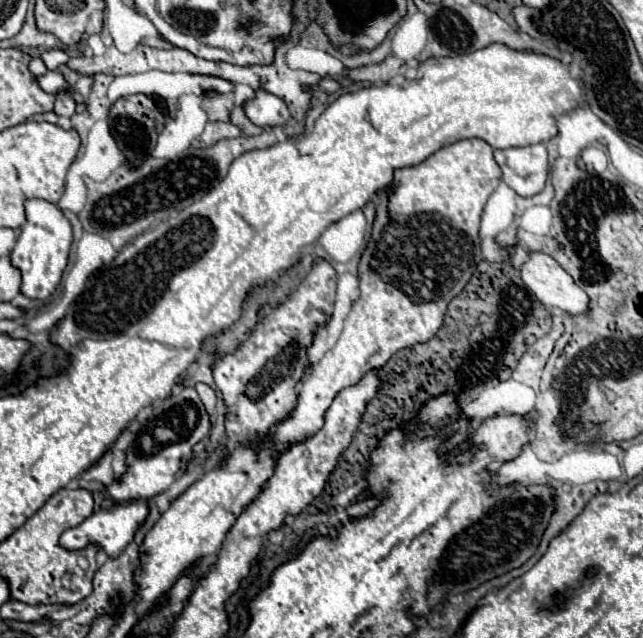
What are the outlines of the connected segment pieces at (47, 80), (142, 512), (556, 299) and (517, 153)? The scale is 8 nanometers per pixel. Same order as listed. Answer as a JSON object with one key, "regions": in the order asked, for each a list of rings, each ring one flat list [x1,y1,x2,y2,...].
{"regions":[[[53,70,53,72,47,72,43,76,37,76,37,84,41,86,41,90,45,90,49,94,55,94,57,90,61,90,65,86,65,80,57,70]],[[133,500,129,504,115,504,111,506,109,510,103,510,103,512,95,512,91,514,85,522,81,522,79,526,75,528,69,528,67,532,61,534,59,538,59,544,61,548,65,550,83,550,85,546,89,544,95,544,101,552,105,552,109,558,117,558,125,546,133,540,139,524,145,520,145,516,149,514,149,508,147,508,147,500]],[[533,252,521,266,525,286,547,308,561,308,571,316,589,312,589,296,573,282,573,278,547,254]],[[545,144,495,150,495,160,503,172,501,180,519,196,529,198,545,188,549,170]]]}

